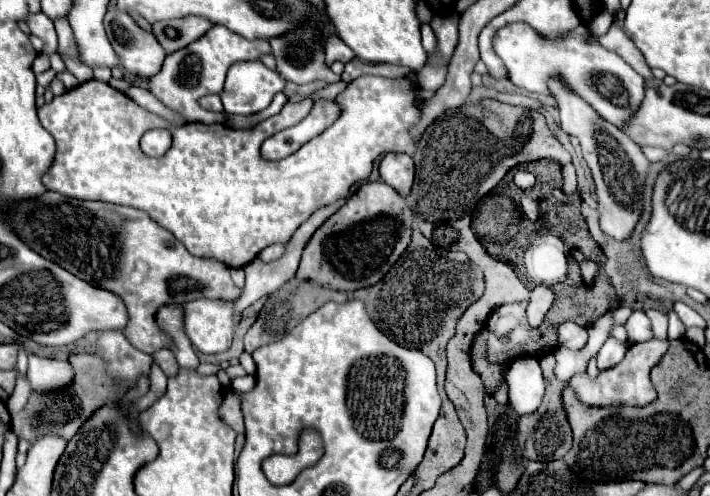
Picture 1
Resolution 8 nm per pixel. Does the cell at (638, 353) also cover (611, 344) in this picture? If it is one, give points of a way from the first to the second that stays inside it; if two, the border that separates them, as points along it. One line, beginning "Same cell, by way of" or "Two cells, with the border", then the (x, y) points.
Two cells, with the border (598, 371), (607, 370), (607, 368), (613, 368), (613, 366), (619, 364), (624, 358), (624, 353), (630, 348), (630, 345)

